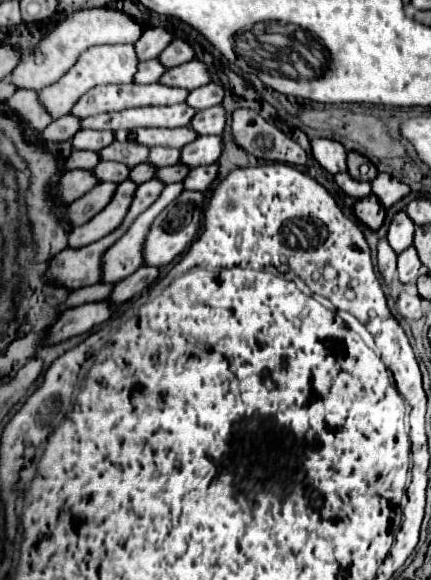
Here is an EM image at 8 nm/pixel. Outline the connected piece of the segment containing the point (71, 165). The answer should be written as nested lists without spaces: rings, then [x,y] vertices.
[[[73,149],[71,155],[69,155],[67,161],[65,161],[65,169],[67,169],[67,171],[73,171],[73,169],[85,169],[85,171],[91,171],[97,163],[99,163],[99,155],[97,155],[97,153]]]

